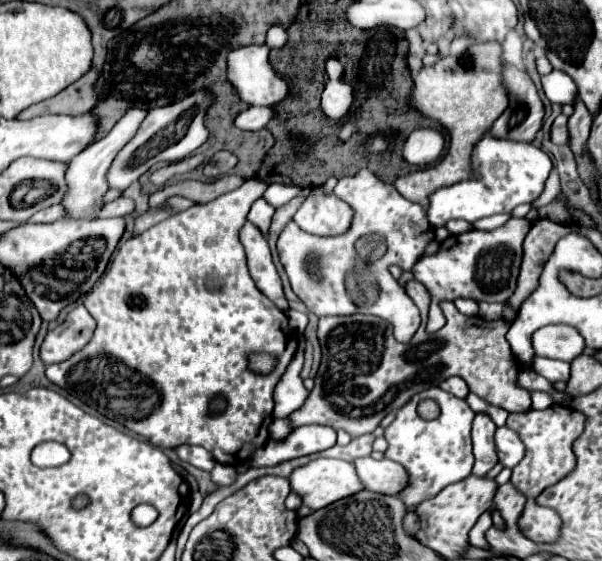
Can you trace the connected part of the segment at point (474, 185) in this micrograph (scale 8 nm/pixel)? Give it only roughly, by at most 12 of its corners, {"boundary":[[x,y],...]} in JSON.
{"boundary":[[485,133],[469,181],[431,195],[429,223],[509,213],[543,193],[543,149]]}

